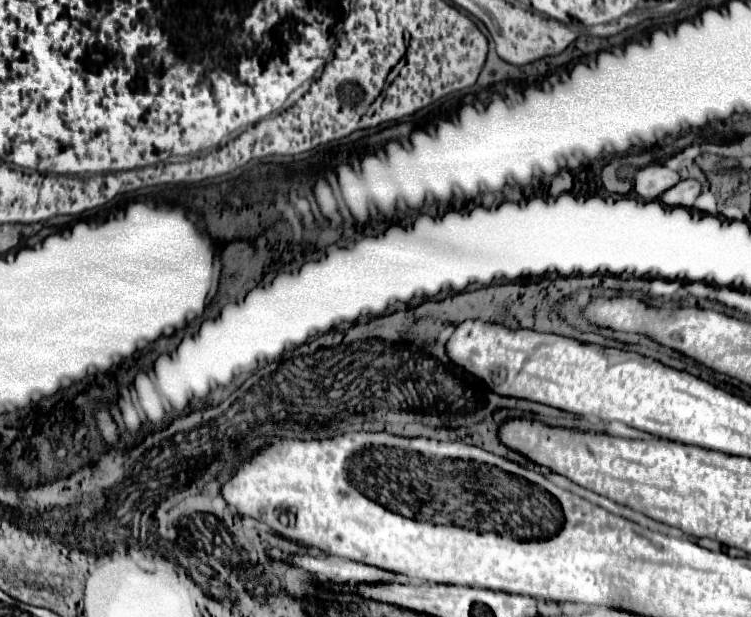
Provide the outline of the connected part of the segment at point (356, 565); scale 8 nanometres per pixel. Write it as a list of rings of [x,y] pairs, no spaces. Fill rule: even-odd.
[[[269,551],[269,555],[273,559],[287,561],[295,567],[301,567],[301,569],[317,575],[319,579],[333,581],[333,583],[355,583],[355,585],[385,583],[385,581],[403,583],[403,575],[399,575],[399,573],[379,569],[379,567],[373,567],[373,565],[367,565],[367,563],[361,563],[361,561],[343,559],[343,557],[323,557],[319,553],[287,557],[281,551]]]

